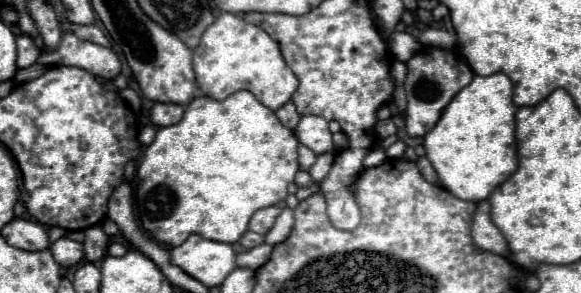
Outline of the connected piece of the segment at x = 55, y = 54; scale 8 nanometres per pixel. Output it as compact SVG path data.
M66 33L58 45L56 51L46 51L38 63L46 65L72 65L86 69L92 75L98 75L102 79L116 79L120 73L120 61L114 55L112 49L94 45L92 41L82 41L74 33Z

